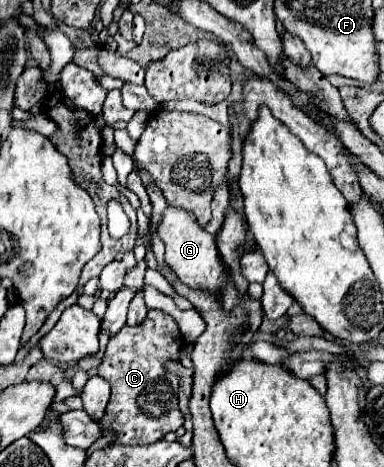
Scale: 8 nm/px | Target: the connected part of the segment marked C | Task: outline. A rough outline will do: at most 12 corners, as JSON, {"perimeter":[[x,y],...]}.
{"perimeter":[[163,310],[109,340],[99,426],[151,444],[183,426],[183,334]]}

